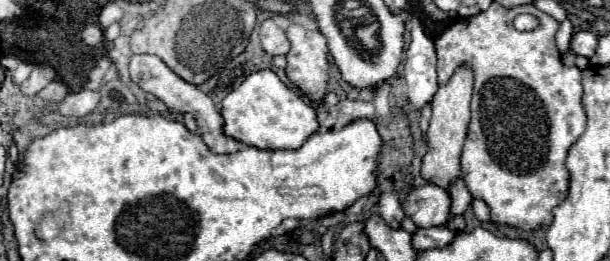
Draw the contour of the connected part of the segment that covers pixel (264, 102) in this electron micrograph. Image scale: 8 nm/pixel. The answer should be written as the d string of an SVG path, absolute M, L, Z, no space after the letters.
M274 71L250 73L240 87L222 99L224 133L250 147L276 151L298 149L318 129L316 109L304 101L302 93L290 89Z

